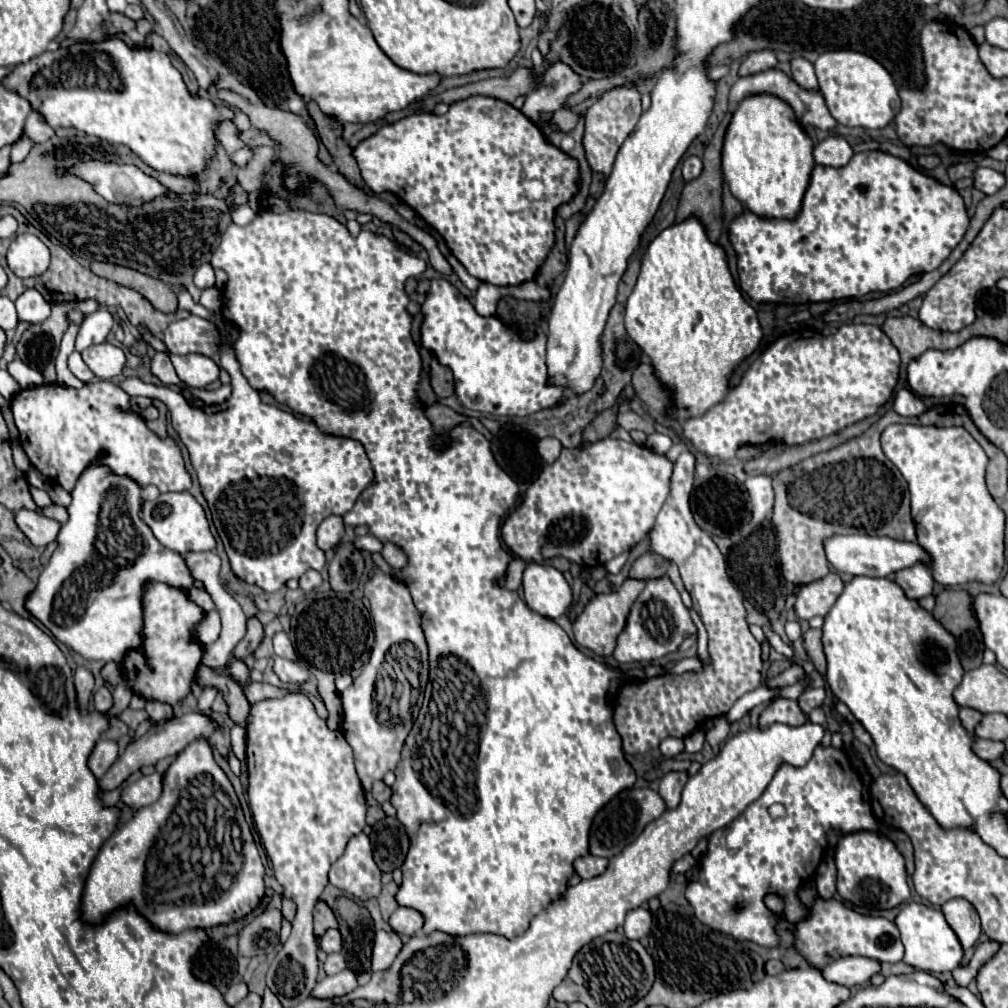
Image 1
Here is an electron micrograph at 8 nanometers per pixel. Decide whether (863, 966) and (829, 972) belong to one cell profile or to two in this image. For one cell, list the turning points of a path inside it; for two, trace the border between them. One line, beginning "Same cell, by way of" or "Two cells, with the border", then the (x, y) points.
Same cell, by way of (848, 972)

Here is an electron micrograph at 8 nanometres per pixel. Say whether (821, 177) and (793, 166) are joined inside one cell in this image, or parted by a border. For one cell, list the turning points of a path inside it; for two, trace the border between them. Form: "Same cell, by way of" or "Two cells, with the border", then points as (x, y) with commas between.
Two cells, with the border (745, 209), (763, 217), (794, 218), (798, 214), (798, 210), (800, 210), (802, 198), (808, 187), (810, 174), (815, 164)

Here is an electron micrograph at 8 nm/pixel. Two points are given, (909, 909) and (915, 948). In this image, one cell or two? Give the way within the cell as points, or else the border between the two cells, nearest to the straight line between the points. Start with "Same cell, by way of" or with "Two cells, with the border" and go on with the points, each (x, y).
Same cell, by way of (910, 929)

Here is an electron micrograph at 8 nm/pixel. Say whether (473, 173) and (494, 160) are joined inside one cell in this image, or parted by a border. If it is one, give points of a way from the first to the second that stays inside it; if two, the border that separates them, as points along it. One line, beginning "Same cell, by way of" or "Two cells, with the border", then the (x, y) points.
Same cell, by way of (483, 179)

